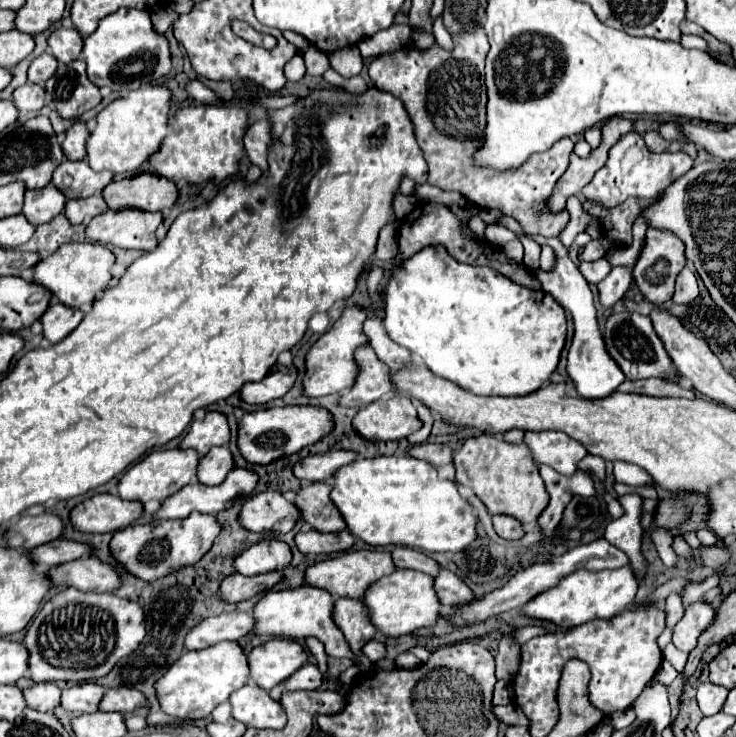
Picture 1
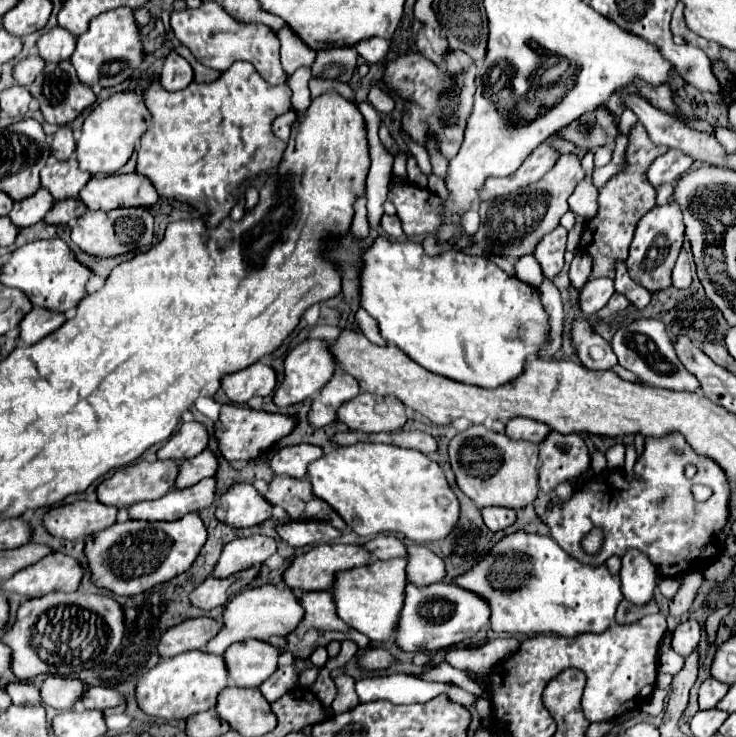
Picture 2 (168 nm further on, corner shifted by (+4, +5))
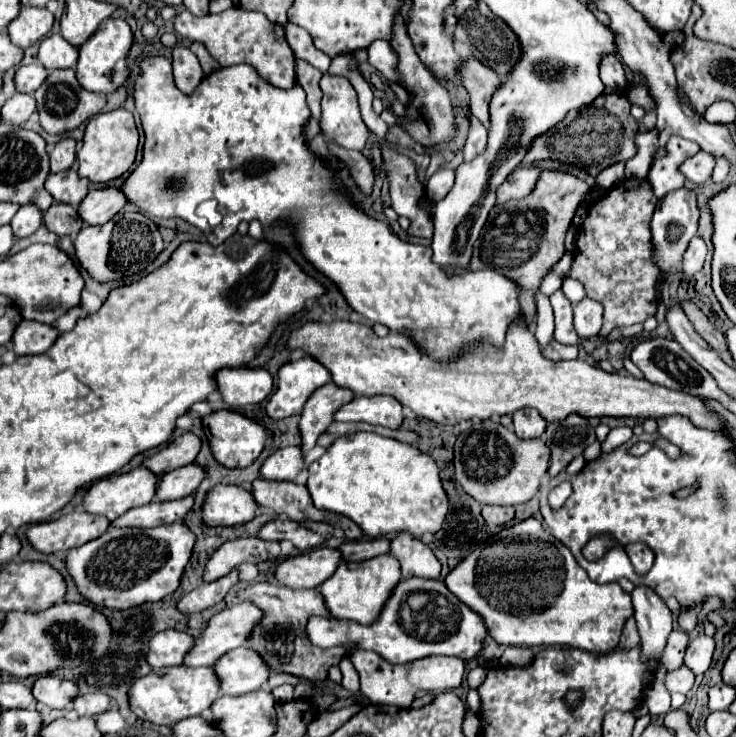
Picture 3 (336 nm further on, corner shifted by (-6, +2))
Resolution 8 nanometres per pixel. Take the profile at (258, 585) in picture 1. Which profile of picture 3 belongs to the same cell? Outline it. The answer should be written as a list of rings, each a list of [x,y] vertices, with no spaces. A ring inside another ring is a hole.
[[[232,571],[212,583],[204,583],[196,589],[192,589],[188,595],[184,595],[178,601],[178,611],[184,615],[192,615],[192,613],[200,613],[216,603],[220,603],[224,599],[224,595],[230,591],[232,585],[238,583],[238,571]]]

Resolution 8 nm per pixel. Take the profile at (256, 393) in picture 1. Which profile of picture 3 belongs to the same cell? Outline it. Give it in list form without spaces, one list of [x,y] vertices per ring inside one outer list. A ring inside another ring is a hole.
[[[220,369],[216,373],[216,385],[222,401],[230,409],[238,409],[264,401],[272,391],[272,377],[264,369]]]

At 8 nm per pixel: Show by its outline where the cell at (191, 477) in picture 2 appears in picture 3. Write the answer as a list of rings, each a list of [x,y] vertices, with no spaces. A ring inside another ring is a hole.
[[[194,463],[174,469],[170,473],[164,473],[158,477],[156,499],[172,501],[172,499],[182,499],[186,495],[192,495],[202,479],[204,479],[204,469]]]

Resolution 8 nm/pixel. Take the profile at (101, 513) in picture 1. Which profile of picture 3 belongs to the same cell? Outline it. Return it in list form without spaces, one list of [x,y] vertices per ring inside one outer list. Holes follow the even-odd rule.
[[[86,511],[68,513],[60,519],[28,527],[26,539],[40,553],[56,553],[92,541],[100,537],[108,527],[110,521],[102,515],[90,515]]]

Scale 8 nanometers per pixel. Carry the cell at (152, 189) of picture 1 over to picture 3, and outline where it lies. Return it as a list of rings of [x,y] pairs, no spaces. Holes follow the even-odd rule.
[[[116,187],[94,189],[94,191],[88,191],[88,195],[82,199],[78,213],[80,213],[80,219],[88,225],[104,225],[124,205],[126,205],[126,199],[120,189]]]

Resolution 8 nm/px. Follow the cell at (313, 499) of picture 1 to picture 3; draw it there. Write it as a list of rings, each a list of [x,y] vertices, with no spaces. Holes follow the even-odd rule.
[[[254,479],[250,489],[254,501],[262,507],[272,509],[276,515],[286,515],[294,521],[324,521],[330,523],[334,529],[342,529],[346,539],[362,539],[362,529],[356,527],[354,521],[350,521],[344,515],[336,515],[332,511],[316,509],[310,493],[304,485],[296,485],[292,481],[266,481],[266,479]]]

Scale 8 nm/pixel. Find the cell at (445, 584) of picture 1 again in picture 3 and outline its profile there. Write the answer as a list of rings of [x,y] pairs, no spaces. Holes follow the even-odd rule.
[[[400,531],[390,541],[390,555],[400,561],[402,577],[432,579],[440,575],[440,561],[434,557],[432,549],[410,533]]]

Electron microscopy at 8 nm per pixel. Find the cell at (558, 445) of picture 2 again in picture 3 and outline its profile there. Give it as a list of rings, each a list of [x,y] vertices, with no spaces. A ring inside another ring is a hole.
[[[572,413],[564,421],[548,423],[544,435],[546,435],[546,445],[550,441],[550,451],[552,451],[550,469],[548,469],[552,477],[564,471],[566,465],[576,455],[582,455],[582,451],[596,439],[590,419],[580,417],[578,413]]]

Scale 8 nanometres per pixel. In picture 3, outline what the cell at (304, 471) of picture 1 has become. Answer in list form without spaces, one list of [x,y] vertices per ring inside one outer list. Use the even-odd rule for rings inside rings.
[[[284,447],[274,451],[260,467],[260,477],[272,481],[292,481],[302,469],[306,469],[300,447]]]

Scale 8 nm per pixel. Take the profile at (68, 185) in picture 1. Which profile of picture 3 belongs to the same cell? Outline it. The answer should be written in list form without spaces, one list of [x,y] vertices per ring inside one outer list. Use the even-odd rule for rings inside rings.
[[[68,169],[62,173],[48,175],[46,179],[46,191],[54,197],[58,203],[68,205],[80,205],[80,201],[88,193],[88,181],[76,173],[76,169]]]

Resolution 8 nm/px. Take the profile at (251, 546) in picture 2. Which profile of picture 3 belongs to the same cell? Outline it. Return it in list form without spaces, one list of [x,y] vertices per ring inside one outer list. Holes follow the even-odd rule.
[[[240,537],[234,541],[226,541],[208,559],[202,579],[204,583],[210,583],[210,581],[216,581],[218,577],[224,577],[240,563],[274,561],[278,555],[280,555],[278,541],[262,541],[258,537]]]

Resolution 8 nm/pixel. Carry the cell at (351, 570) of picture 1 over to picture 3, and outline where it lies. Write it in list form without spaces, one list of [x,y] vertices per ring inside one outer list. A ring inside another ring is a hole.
[[[318,547],[278,561],[274,567],[274,579],[290,589],[318,589],[336,571],[340,561],[340,551]]]

